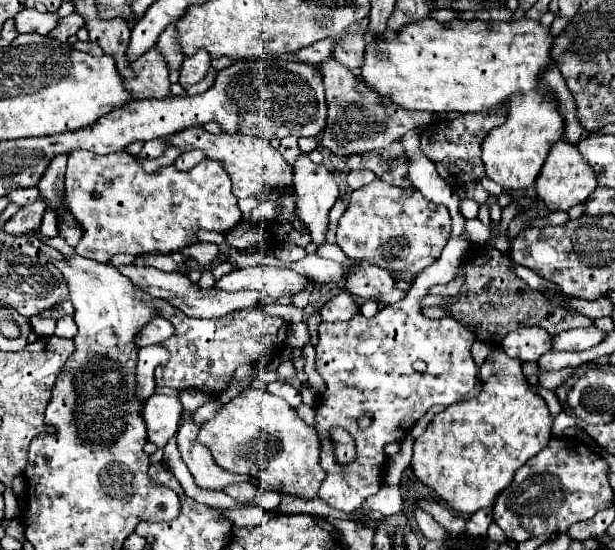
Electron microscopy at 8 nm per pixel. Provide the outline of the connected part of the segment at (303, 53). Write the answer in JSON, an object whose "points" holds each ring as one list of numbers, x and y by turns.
{"points":[[315,42,299,52,295,52,295,60,299,62,309,62,309,64,317,64,317,62,323,62,325,56,331,56,331,52,325,52,325,50,331,50,329,46,323,46,323,42]]}

